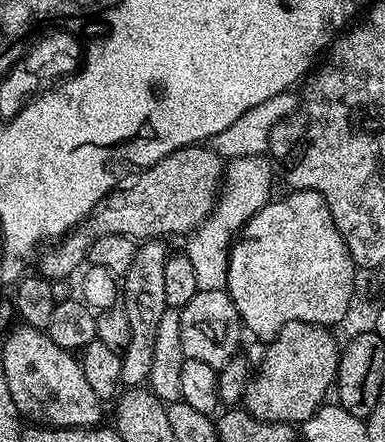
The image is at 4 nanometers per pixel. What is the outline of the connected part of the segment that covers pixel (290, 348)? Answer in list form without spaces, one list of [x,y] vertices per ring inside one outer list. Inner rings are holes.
[[[303,321],[288,323],[279,331],[267,344],[270,346],[262,357],[262,366],[246,387],[244,405],[251,417],[275,423],[301,423],[320,408],[338,376],[340,341],[330,333],[333,332],[327,326]]]

